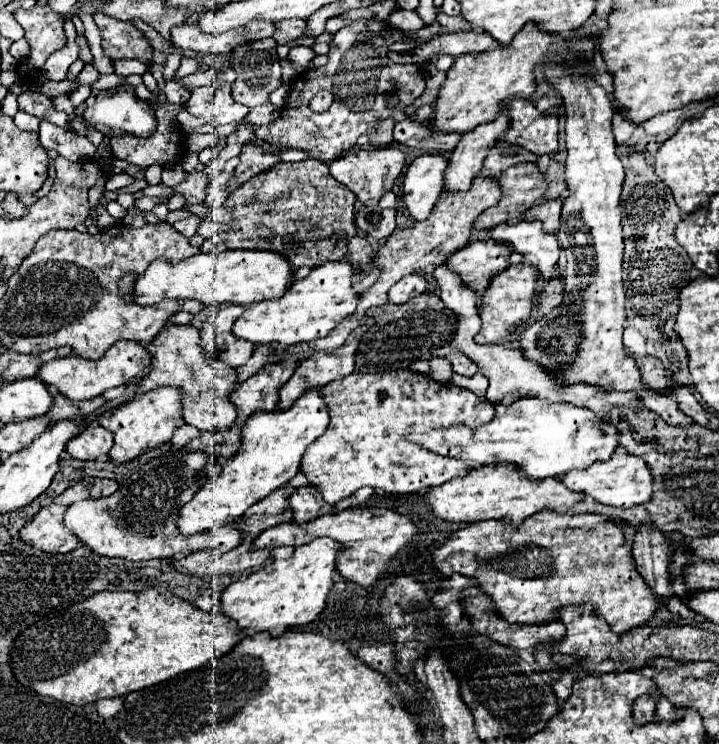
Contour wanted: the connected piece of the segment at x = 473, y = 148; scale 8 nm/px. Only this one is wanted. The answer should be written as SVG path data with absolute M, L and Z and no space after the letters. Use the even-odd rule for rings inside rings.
M500 113L498 119L478 125L472 131L464 133L458 141L456 149L450 153L448 173L446 173L446 189L448 191L466 191L470 189L472 179L480 173L482 161L488 155L490 147L508 131L510 117Z

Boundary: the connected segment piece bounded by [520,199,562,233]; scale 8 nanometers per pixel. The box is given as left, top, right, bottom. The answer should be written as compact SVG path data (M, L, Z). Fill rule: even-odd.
M550 199L550 201L542 201L534 207L530 207L530 211L526 211L520 219L540 219L544 223L544 231L554 233L560 227L560 209L562 209L562 199Z

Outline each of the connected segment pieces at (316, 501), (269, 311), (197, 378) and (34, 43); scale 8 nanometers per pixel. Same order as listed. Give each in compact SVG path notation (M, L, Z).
M314 485L298 487L290 497L290 505L292 505L296 523L308 523L316 517L336 511L336 505L326 505L326 501L322 499L322 493Z
M334 261L316 267L308 277L294 281L292 287L274 301L260 301L246 307L236 319L232 331L236 337L252 343L280 343L294 345L302 341L314 341L326 337L336 325L356 311L360 295L352 287L354 265L348 261Z
M168 325L154 337L148 351L152 353L152 367L142 377L140 391L150 391L162 385L184 389L184 421L202 431L224 431L234 423L236 407L230 403L230 393L240 385L238 371L234 367L226 367L226 363L218 357L204 351L200 343L200 329L192 325Z
M34 5L32 9L16 9L14 13L16 21L24 29L24 37L30 43L30 53L24 61L18 65L18 73L22 77L36 79L40 69L44 67L50 53L62 49L66 45L66 33L62 29L62 15L54 13L48 5L40 7Z

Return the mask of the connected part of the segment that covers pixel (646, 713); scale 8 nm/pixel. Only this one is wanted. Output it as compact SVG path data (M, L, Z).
M640 697L640 699L636 699L636 703L634 703L634 721L636 721L636 713L638 713L638 717L650 717L652 719L652 711L654 711L654 701L650 699L650 697Z

